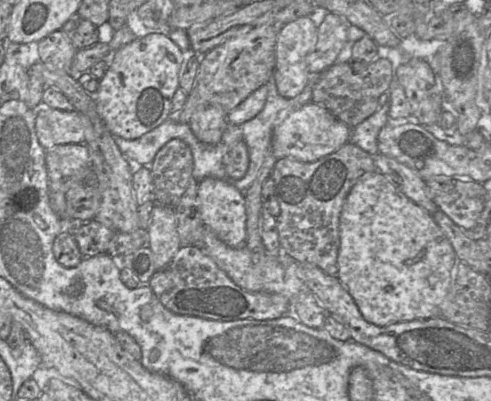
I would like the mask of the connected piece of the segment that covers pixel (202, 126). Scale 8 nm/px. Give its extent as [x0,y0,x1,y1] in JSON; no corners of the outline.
[188,105,229,145]

